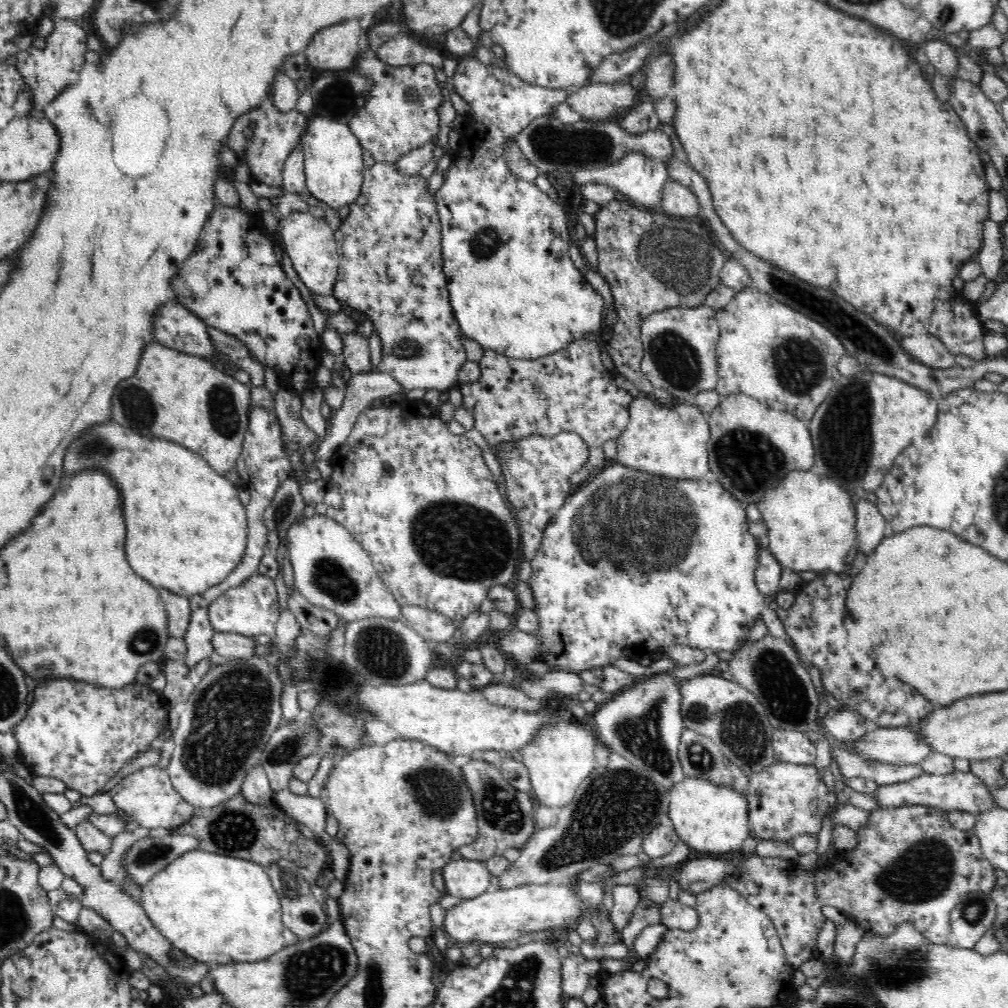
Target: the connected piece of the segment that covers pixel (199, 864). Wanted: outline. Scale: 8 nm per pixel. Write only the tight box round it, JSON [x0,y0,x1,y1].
[140,848,285,965]

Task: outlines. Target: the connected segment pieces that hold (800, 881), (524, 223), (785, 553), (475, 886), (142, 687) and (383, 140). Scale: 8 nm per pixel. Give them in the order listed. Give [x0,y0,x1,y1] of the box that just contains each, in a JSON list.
[[725,805,996,969],[434,55,605,360],[760,472,856,572],[441,857,491,899],[13,680,169,797],[348,48,447,164]]

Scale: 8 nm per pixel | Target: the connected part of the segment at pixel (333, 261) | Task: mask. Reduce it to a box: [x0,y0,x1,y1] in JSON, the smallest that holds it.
[280,212,340,296]

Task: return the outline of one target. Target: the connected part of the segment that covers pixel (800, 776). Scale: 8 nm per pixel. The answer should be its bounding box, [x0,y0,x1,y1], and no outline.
[749,762,837,840]

